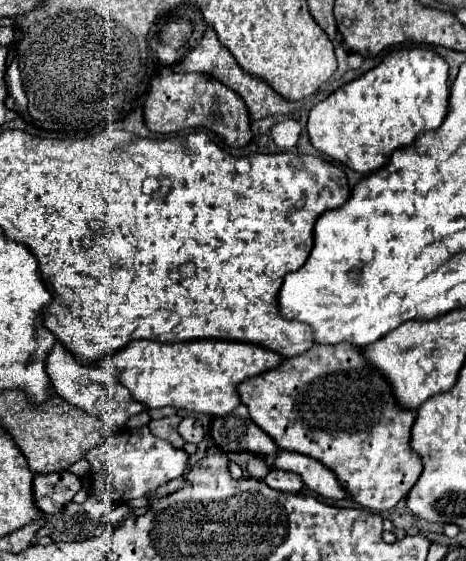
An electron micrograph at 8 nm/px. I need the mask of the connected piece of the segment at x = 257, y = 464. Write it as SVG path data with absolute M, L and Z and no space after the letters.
M254 456L254 458L250 458L250 460L248 460L246 470L248 470L250 478L260 480L260 482L264 482L266 474L270 472L270 468L268 468L268 466L266 466L266 462L264 462L264 458L258 458L258 456Z

